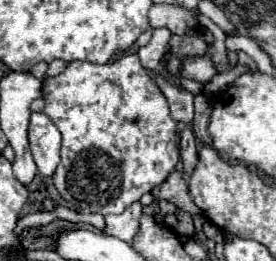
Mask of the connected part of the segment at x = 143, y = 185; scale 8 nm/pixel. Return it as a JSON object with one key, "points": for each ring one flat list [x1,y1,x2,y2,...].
{"points":[[124,55,104,65,72,61,60,75,44,81,42,97,46,101,44,113,62,133,62,161,54,173,54,185,76,211,88,209,90,213,118,215,144,193,158,187,180,161,178,123,172,121,168,101,152,79,152,73,140,65,136,55]]}

